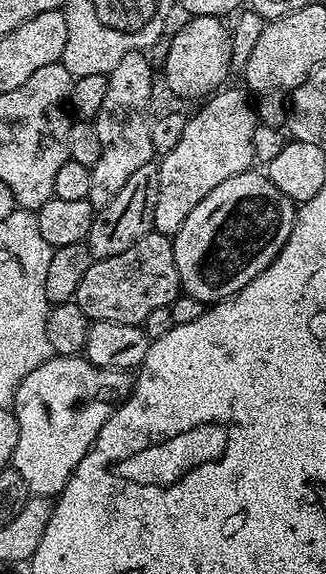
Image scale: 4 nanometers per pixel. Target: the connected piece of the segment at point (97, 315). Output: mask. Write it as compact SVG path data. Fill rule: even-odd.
M149 233L124 253L92 262L76 290L76 302L90 321L118 321L122 325L143 325L153 309L171 307L182 288L174 261L172 239Z

